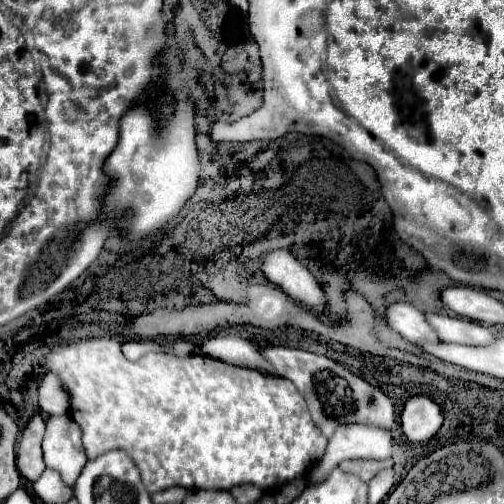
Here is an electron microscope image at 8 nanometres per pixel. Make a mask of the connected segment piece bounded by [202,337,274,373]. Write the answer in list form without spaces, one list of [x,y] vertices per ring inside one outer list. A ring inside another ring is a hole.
[[[212,337],[202,343],[202,355],[210,355],[230,365],[248,367],[262,373],[274,373],[270,363],[264,361],[262,355],[240,337]]]

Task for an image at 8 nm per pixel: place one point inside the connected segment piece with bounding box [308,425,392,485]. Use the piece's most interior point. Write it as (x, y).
(350, 441)

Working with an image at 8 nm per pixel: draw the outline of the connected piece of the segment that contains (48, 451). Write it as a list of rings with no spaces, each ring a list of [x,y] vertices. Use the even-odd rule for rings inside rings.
[[[68,415],[50,417],[42,449],[46,467],[60,471],[62,481],[74,487],[88,461],[80,439],[80,427]]]

